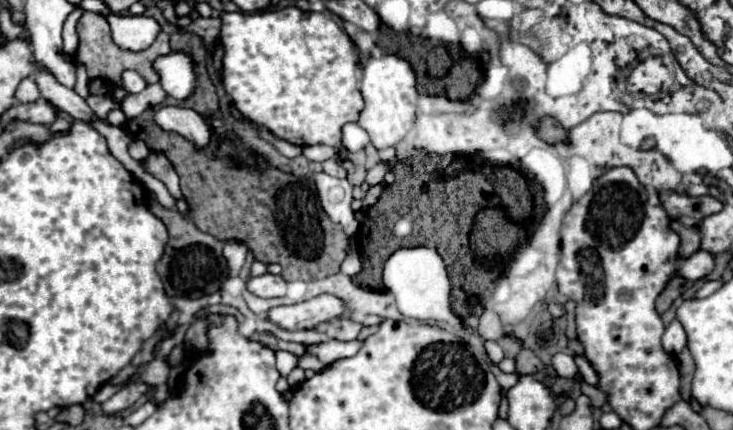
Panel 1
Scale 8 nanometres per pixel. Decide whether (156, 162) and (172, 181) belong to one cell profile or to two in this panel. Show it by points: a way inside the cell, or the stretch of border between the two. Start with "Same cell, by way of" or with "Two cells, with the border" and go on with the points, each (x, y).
Same cell, by way of (162, 173)

